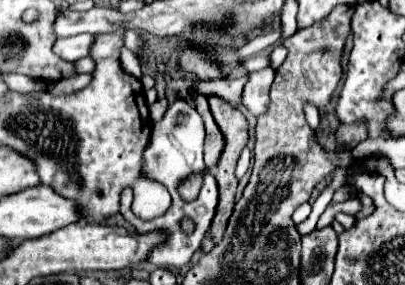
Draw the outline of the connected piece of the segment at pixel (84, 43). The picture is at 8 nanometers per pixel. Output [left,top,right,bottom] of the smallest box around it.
[52,33,94,61]

